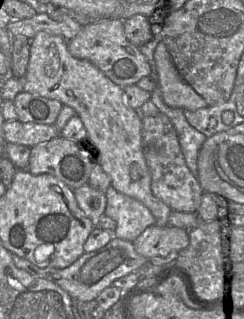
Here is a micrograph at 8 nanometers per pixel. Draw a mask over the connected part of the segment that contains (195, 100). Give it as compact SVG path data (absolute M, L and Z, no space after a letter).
M163 42L157 46L154 59L165 104L183 110L198 110L208 106L204 98L181 75Z

